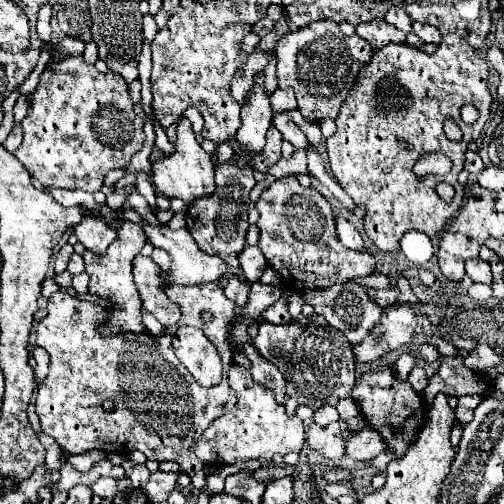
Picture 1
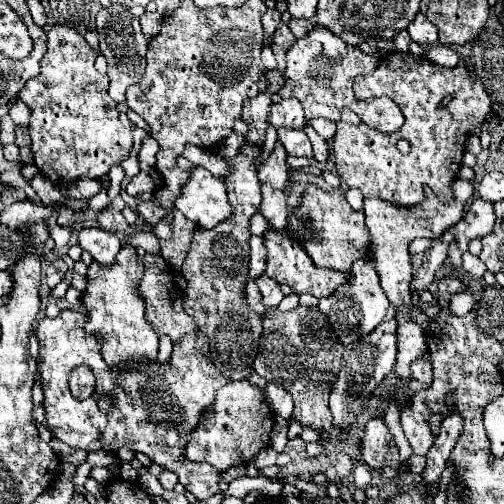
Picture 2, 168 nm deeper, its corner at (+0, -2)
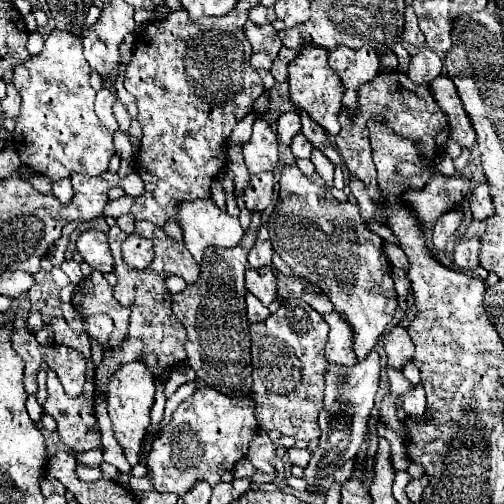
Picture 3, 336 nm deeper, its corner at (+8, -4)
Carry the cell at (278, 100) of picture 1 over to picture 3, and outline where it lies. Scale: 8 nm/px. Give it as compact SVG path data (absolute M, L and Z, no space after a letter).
M286 112L278 118L278 128L276 128L280 140L290 146L292 138L300 132L300 116L296 112Z

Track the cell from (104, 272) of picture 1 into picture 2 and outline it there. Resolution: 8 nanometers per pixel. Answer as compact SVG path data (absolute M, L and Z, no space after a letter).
M126 244L116 256L116 262L108 266L100 266L92 262L88 266L88 286L82 294L82 304L88 310L86 332L100 340L102 358L108 366L126 366L130 360L154 360L158 352L158 334L154 326L144 318L144 298L140 296L138 282L142 278L144 264L138 260L136 248Z

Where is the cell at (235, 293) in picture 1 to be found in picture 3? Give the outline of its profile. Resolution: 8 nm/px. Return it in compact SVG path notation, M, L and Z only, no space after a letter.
M246 294L246 316L248 316L248 322L254 324L254 322L264 322L270 316L270 312L260 300L256 300L256 296Z

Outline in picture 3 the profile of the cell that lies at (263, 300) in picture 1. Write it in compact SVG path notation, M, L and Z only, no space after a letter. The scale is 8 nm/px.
M262 266L256 270L246 272L246 290L254 294L264 306L276 300L276 268L274 266Z

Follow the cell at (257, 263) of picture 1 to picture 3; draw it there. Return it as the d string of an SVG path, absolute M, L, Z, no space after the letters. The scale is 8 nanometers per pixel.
M256 240L254 248L252 248L250 254L248 254L248 262L250 262L252 268L270 266L270 264L272 264L272 254L274 254L274 250L272 250L272 244L270 244L268 240L266 240L266 242Z

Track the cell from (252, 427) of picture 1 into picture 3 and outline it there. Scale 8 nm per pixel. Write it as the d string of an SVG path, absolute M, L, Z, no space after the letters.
M200 386L188 400L172 412L172 420L158 432L152 442L148 466L156 480L158 492L172 492L182 498L192 484L204 480L212 488L224 472L230 472L248 452L250 440L258 434L252 398L232 398L214 388Z

